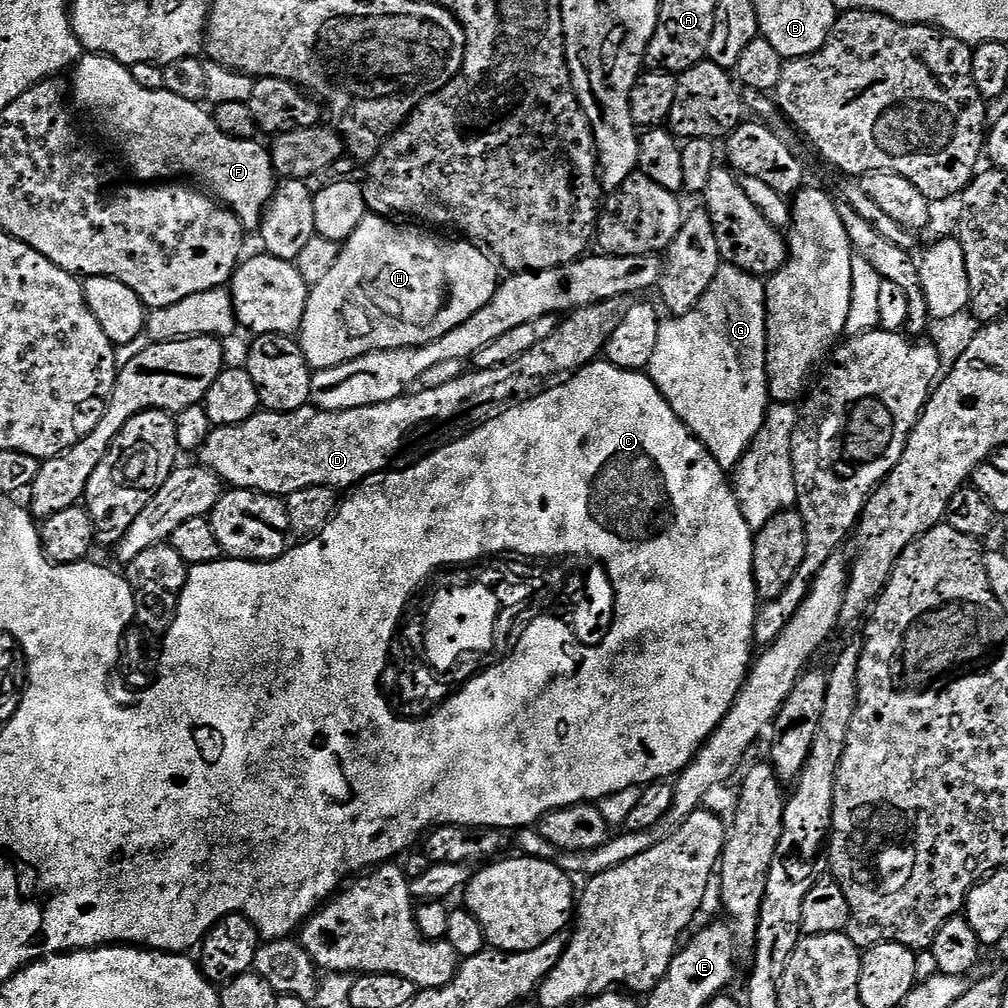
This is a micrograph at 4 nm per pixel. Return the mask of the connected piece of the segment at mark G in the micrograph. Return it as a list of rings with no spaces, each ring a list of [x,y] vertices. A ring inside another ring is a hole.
[[[724,266],[721,267],[720,271],[717,272],[716,277],[711,280],[707,290],[704,292],[704,295],[700,297],[700,300],[697,301],[695,308],[688,309],[687,312],[677,315],[675,318],[668,318],[672,320],[668,320],[665,322],[664,325],[661,326],[660,329],[656,332],[656,341],[651,341],[650,344],[650,351],[647,353],[646,356],[646,364],[648,360],[648,370],[646,370],[646,376],[650,381],[653,388],[656,389],[657,392],[663,397],[665,404],[668,405],[669,408],[672,409],[672,412],[678,419],[680,419],[681,423],[684,424],[685,428],[688,429],[689,432],[692,433],[693,436],[696,437],[697,440],[701,440],[704,443],[704,449],[714,457],[717,462],[719,462],[721,468],[725,470],[732,470],[735,469],[736,465],[740,463],[740,460],[743,458],[745,452],[748,451],[748,447],[752,444],[752,439],[755,438],[758,433],[760,432],[760,428],[764,424],[764,417],[768,415],[768,410],[770,407],[770,397],[768,394],[768,311],[764,309],[764,286],[765,281],[763,279],[751,276],[748,272],[743,272],[740,268],[734,268],[731,266]]]

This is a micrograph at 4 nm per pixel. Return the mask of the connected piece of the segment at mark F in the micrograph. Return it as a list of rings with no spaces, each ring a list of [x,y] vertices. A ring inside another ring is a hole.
[[[99,54],[81,55],[79,59],[75,61],[74,69],[75,68],[76,73],[74,73],[72,76],[72,92],[70,88],[70,96],[74,101],[75,107],[77,109],[80,107],[84,112],[89,112],[89,114],[92,115],[98,123],[100,123],[101,130],[104,131],[105,134],[108,135],[118,147],[120,147],[120,152],[122,155],[124,155],[125,162],[132,167],[132,172],[134,175],[136,175],[133,177],[135,177],[137,181],[168,182],[173,178],[188,178],[184,176],[193,176],[194,179],[201,180],[201,182],[205,184],[203,187],[207,189],[207,191],[211,193],[211,195],[215,197],[219,203],[225,205],[228,211],[232,212],[233,215],[240,220],[245,229],[255,229],[257,225],[259,225],[264,214],[264,209],[267,208],[268,202],[271,199],[274,191],[274,183],[272,184],[272,180],[274,181],[272,161],[270,159],[269,149],[265,147],[265,145],[263,148],[262,145],[256,144],[257,141],[255,139],[239,140],[233,136],[222,134],[222,130],[218,130],[216,121],[212,119],[211,115],[209,115],[207,111],[203,112],[203,110],[200,109],[201,105],[195,100],[178,98],[178,94],[170,94],[169,92],[165,92],[163,90],[146,90],[142,86],[138,86],[138,82],[134,82],[134,78],[132,77],[131,67],[129,67],[127,64],[119,64],[117,60],[112,59],[110,56],[102,56]]]

